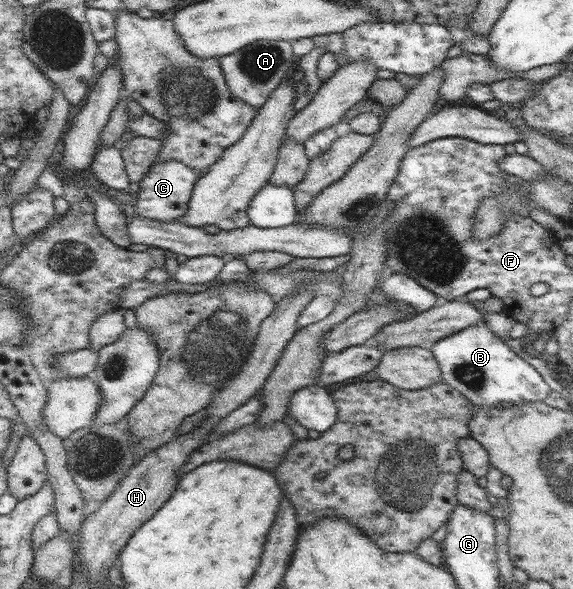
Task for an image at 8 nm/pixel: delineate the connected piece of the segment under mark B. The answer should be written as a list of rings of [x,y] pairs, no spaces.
[[[485,321],[443,337],[429,348],[440,368],[442,381],[478,407],[489,409],[500,404],[544,401],[550,391],[540,373],[518,357]]]

